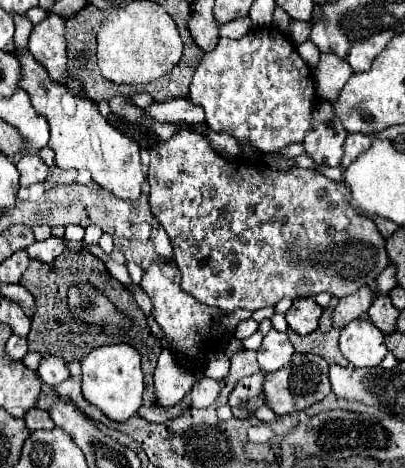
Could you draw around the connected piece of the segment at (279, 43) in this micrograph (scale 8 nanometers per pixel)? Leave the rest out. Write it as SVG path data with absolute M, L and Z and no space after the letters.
M253 28L239 40L221 38L211 52L205 52L197 72L193 74L189 100L205 108L211 130L227 132L237 138L237 142L251 142L261 152L277 152L303 140L311 124L317 94L313 88L313 72L305 60L301 60L291 38L279 28Z

